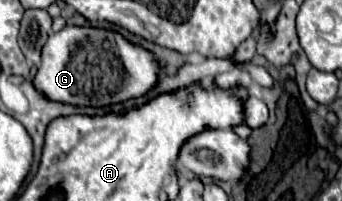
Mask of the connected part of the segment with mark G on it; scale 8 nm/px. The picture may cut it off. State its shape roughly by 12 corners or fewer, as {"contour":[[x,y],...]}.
{"contour":[[65,26],[35,88],[73,106],[149,92],[159,66],[121,34]]}

